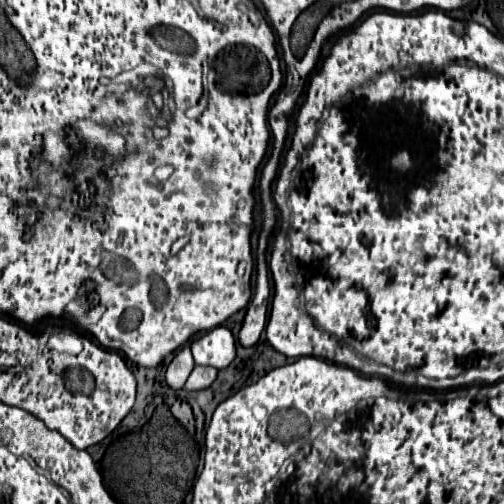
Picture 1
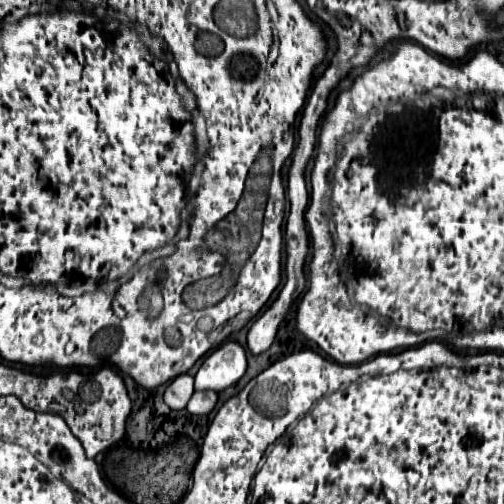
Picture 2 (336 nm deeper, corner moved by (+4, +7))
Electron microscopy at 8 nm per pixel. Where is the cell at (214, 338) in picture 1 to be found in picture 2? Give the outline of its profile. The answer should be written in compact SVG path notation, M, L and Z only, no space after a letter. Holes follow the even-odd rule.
M227 341L207 355L195 375L195 389L199 391L225 391L235 385L247 369L245 351L237 341Z

